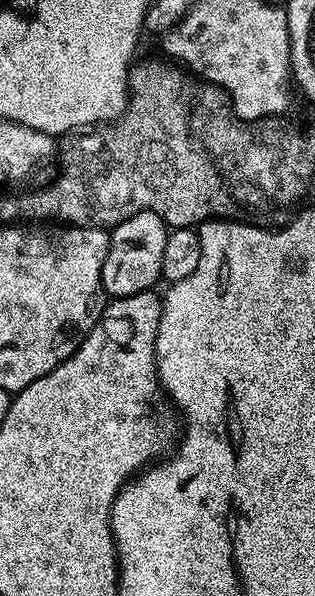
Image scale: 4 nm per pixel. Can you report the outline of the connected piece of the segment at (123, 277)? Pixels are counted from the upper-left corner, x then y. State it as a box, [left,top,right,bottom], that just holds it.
[102,211,167,298]

